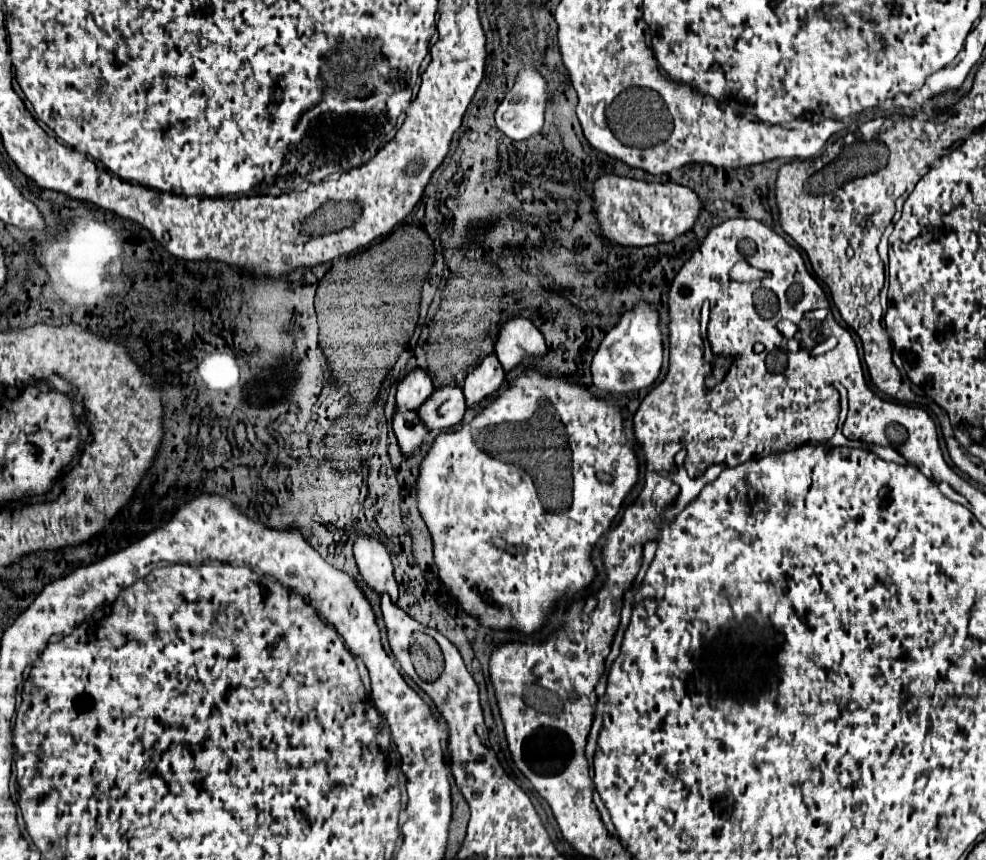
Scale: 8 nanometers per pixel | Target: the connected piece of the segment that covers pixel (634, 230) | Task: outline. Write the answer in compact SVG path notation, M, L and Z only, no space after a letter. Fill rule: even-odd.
M613 174L601 176L595 182L593 202L603 234L623 246L651 246L659 242L671 242L695 226L703 208L699 194L687 186L673 182L647 184Z

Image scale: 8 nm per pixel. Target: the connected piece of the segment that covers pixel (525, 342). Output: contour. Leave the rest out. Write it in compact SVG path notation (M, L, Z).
M523 316L509 320L495 344L495 354L505 372L517 368L523 360L539 360L547 354L545 340L541 332Z

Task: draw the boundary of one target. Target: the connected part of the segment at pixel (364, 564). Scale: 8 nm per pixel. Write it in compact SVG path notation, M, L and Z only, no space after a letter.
M357 538L355 540L355 562L359 574L367 588L373 592L389 594L393 602L397 602L397 582L393 578L393 564L389 552L383 544L373 538Z

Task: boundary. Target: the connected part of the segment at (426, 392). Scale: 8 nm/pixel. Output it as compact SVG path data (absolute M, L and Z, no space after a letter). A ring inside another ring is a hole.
M421 368L413 370L397 386L397 412L417 412L433 390L431 378Z

